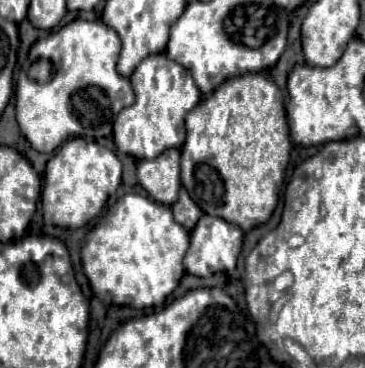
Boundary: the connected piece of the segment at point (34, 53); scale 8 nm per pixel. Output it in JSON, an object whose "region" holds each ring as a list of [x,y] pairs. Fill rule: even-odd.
{"region":[[[74,19],[64,25],[58,33],[52,33],[30,47],[26,65],[22,67],[16,83],[16,119],[22,135],[40,153],[52,153],[64,141],[72,137],[110,139],[114,117],[134,103],[130,81],[116,71],[120,53],[120,37],[114,29],[104,25],[100,19],[82,21]]]}

